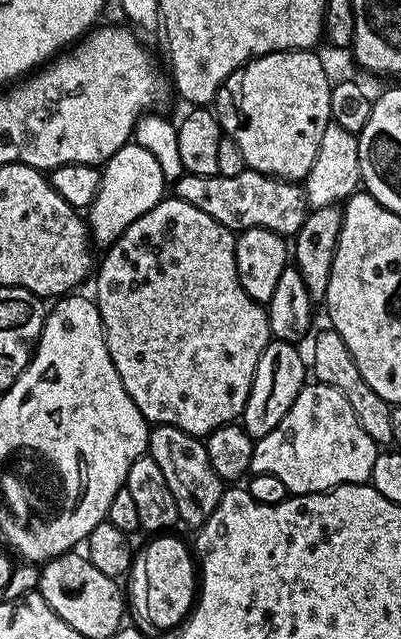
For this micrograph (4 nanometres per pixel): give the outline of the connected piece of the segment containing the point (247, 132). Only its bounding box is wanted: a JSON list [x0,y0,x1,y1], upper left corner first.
[215,50,331,182]

